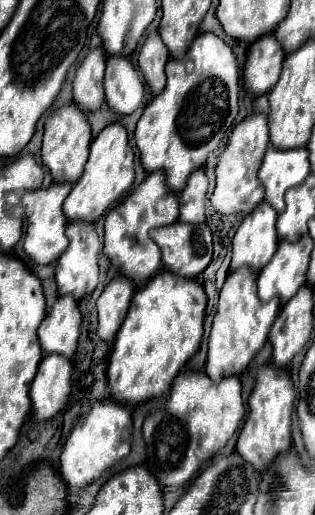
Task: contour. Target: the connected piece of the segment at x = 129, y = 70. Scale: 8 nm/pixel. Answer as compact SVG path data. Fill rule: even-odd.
M109 57L105 69L105 101L111 111L119 115L131 115L139 107L143 95L143 81L129 57Z

